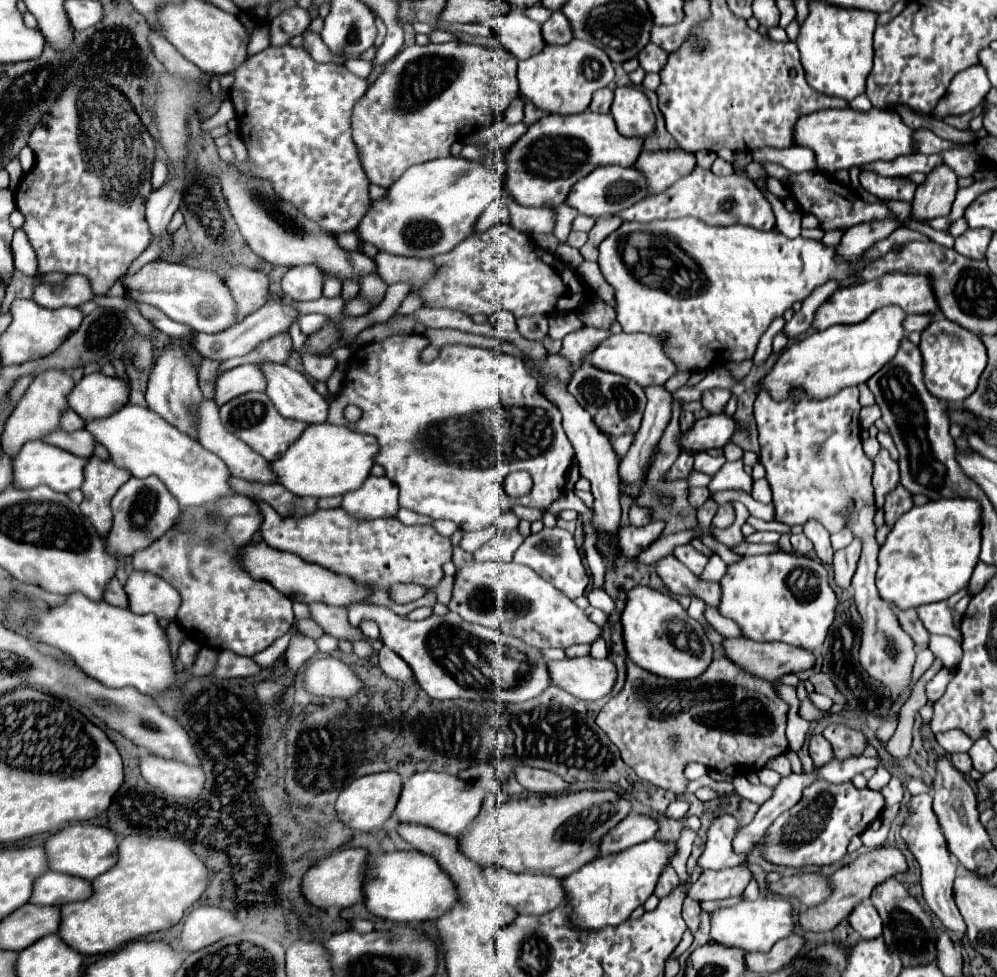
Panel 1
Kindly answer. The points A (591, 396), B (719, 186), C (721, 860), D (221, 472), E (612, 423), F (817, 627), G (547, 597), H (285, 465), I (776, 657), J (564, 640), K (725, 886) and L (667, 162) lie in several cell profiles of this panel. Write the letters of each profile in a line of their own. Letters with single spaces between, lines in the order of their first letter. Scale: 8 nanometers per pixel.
A E
B
C
D
F
G J
H
I
K
L

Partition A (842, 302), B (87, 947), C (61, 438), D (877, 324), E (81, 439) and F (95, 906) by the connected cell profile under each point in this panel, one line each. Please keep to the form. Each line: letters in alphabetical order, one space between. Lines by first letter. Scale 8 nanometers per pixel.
A
B F
C E
D

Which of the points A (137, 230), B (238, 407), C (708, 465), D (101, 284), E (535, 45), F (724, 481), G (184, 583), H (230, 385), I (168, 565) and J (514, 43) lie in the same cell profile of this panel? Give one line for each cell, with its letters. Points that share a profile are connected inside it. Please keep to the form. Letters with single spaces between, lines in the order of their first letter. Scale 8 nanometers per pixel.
A D
B
C
E J
F
G I
H

